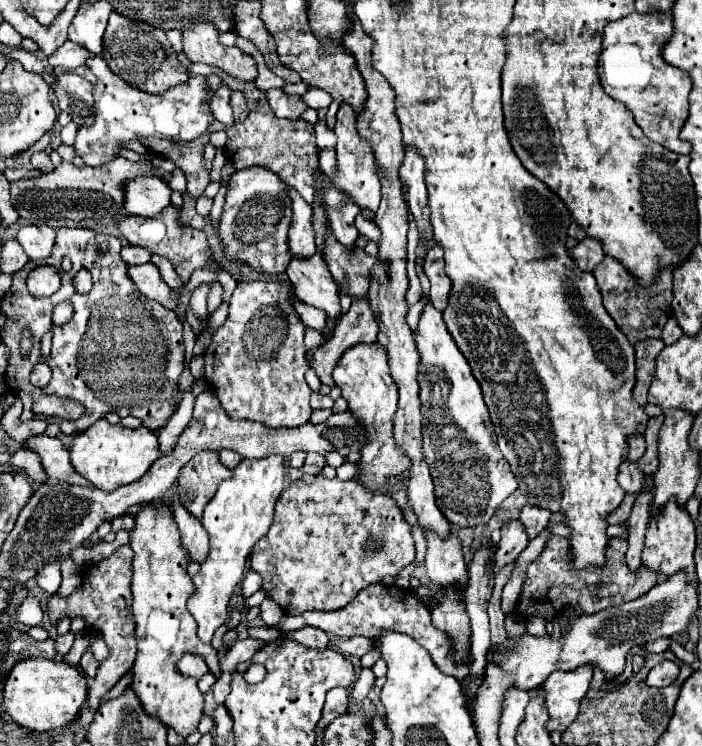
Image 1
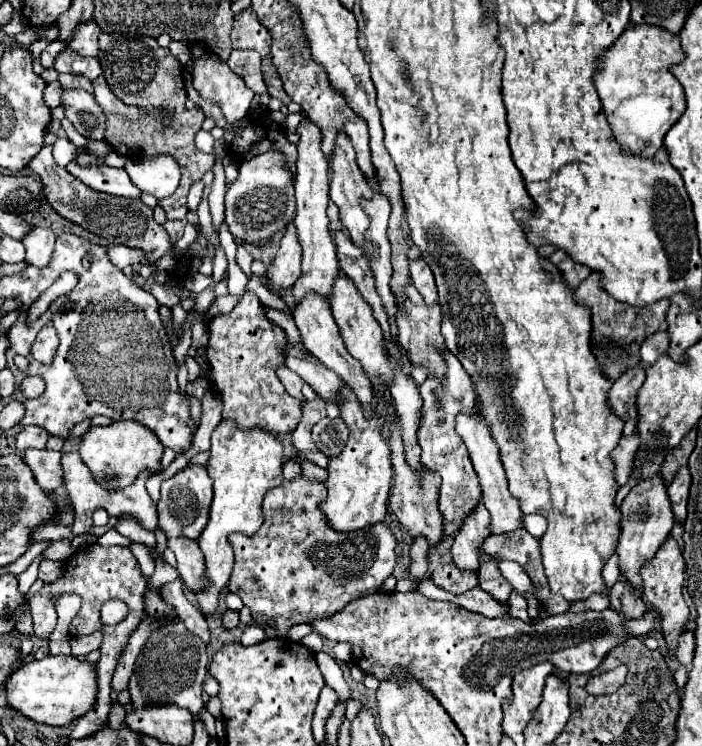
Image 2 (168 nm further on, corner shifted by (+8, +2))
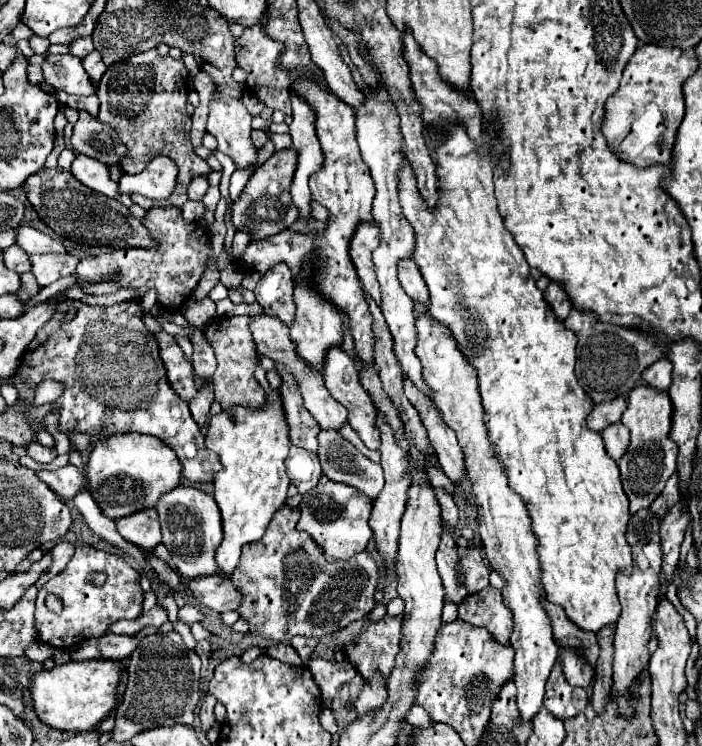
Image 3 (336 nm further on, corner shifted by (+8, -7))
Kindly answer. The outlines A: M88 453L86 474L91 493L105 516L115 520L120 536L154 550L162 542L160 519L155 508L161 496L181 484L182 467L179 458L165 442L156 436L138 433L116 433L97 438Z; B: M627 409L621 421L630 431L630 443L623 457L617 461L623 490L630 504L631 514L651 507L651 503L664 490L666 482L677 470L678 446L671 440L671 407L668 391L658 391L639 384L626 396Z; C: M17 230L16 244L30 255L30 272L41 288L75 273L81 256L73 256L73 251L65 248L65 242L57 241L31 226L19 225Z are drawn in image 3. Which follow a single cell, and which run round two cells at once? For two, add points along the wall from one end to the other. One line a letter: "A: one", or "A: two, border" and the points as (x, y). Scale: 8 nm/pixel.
A: two, border (154, 508), (141, 509), (118, 517), (115, 520)
B: one
C: two, border (70, 251), (60, 254), (34, 253), (30, 255)

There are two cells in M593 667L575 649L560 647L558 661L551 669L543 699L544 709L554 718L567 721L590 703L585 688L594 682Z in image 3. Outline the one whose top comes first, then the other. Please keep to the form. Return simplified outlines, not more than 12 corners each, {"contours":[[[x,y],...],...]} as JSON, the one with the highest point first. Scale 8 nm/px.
{"contours":[[[560,647],[565,678],[585,689],[594,682],[593,667],[575,649]],[[560,661],[546,683],[544,709],[567,721],[590,703],[586,690],[570,686]]]}

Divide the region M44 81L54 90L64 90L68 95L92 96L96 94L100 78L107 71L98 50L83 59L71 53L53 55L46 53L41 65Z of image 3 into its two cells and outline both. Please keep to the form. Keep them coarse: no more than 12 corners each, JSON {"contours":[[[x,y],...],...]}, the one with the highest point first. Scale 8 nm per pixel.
{"contours":[[[93,49],[82,59],[91,82],[98,86],[107,71],[101,53]],[[46,53],[44,81],[68,95],[92,96],[97,85],[82,59]]]}

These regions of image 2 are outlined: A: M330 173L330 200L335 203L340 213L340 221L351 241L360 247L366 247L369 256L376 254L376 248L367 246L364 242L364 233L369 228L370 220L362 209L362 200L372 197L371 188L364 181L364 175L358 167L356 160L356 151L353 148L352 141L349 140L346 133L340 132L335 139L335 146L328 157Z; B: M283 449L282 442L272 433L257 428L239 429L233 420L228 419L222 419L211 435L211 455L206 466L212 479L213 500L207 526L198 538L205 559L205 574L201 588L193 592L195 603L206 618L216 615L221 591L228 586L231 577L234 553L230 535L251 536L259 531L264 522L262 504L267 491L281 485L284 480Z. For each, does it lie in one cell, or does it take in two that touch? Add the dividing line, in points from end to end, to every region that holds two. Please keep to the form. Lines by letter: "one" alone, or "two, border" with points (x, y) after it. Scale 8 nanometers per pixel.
A: one
B: one

